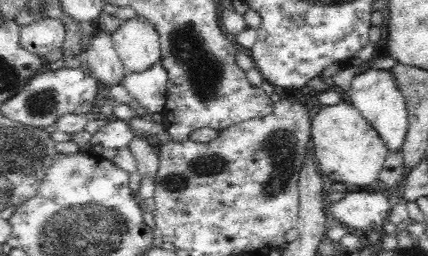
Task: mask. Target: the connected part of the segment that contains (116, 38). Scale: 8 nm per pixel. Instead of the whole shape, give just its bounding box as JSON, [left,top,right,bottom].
[110,16,161,75]

